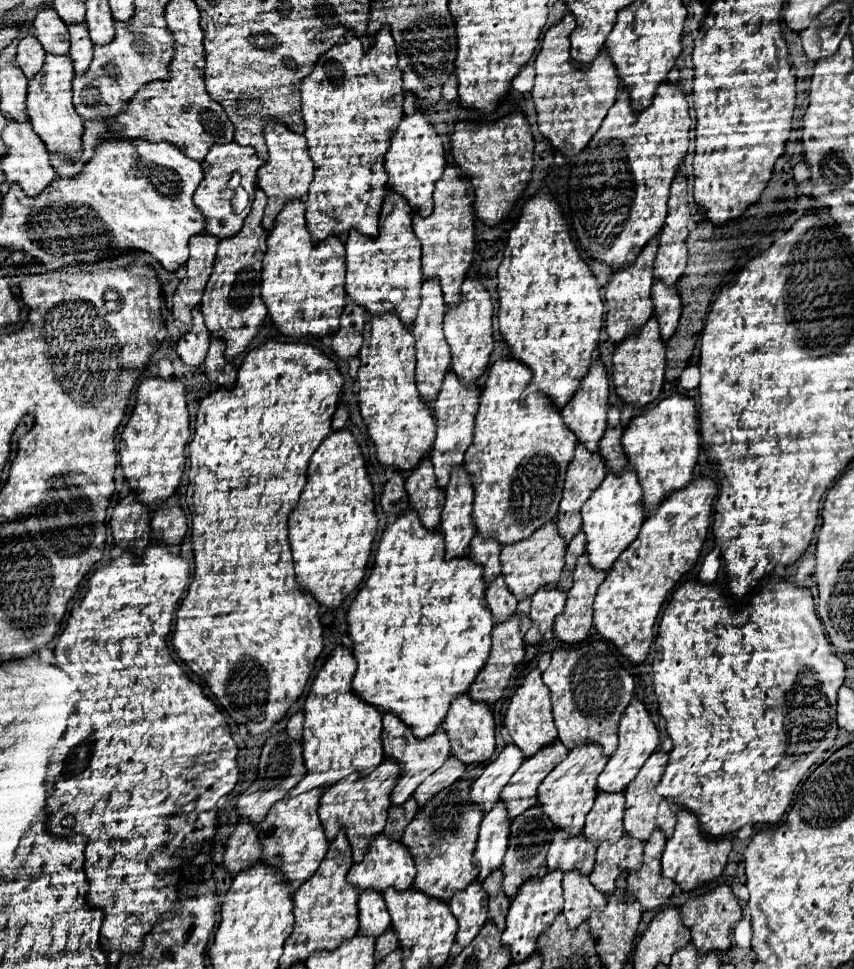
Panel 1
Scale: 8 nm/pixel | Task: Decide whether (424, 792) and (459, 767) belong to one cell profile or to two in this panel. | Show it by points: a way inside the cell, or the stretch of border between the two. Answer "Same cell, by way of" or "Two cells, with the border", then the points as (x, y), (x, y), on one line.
Same cell, by way of (441, 777)

